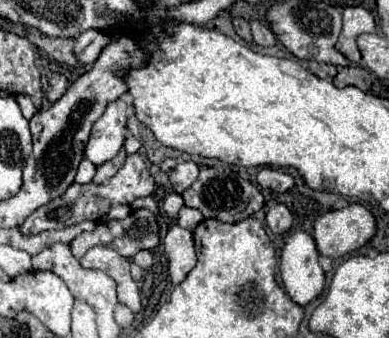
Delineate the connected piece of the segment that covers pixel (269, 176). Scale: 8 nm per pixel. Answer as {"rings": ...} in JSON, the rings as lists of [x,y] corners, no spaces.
{"rings":[[[270,167],[262,169],[262,171],[258,173],[256,181],[258,181],[258,185],[260,185],[262,189],[272,189],[272,191],[278,191],[278,193],[288,191],[288,189],[294,185],[292,175],[288,175],[288,173],[284,173],[284,171],[278,171],[278,169],[270,169]]]}

